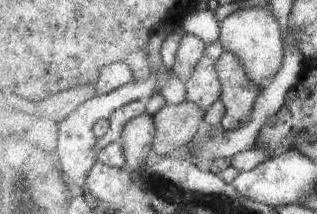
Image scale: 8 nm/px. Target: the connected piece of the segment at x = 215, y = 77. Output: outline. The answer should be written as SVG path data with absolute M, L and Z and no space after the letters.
M221 41L206 47L205 56L188 82L188 98L209 110L216 102L222 100L224 93L222 75L218 64L226 53Z

